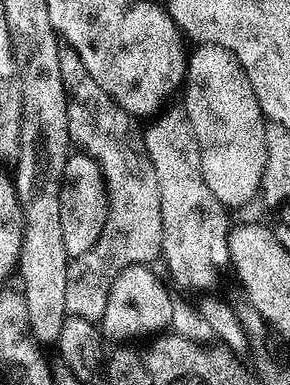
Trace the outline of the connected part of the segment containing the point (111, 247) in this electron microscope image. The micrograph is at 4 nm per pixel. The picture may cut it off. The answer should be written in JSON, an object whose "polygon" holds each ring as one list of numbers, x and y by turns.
{"polygon":[[69,48,59,51,61,60,61,80,65,84,67,97,67,131,72,143,82,153,88,154,101,168,107,185,109,196,109,212,105,216,105,228,101,228,101,236,97,236,97,244,84,252,82,256,70,259,67,264,67,279,65,280,65,308,70,316,81,316,81,320,89,320,96,324,102,323,105,316,105,304,109,304,109,296,113,282,121,272,130,266,155,264,160,261,163,253,163,229,161,228,161,187,157,185,157,171,153,169,153,160,149,160,149,152,143,143,143,130,136,119,125,108,121,108,85,72,85,64,77,52]]}

